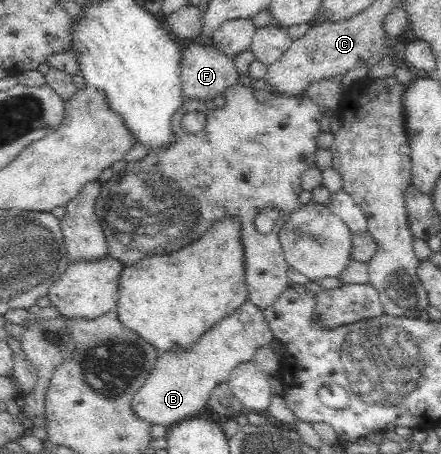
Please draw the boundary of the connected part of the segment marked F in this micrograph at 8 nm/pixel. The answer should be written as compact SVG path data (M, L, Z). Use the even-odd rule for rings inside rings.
M195 41L181 51L181 81L182 92L186 99L193 98L204 103L206 100L213 100L219 95L223 95L232 85L241 83L242 78L236 70L232 58L228 58L208 41Z

